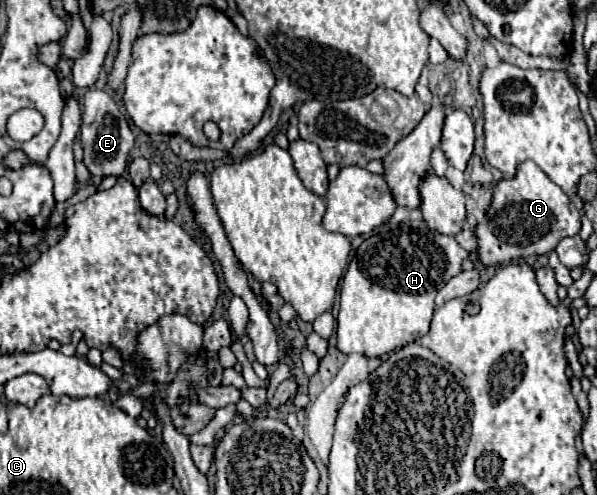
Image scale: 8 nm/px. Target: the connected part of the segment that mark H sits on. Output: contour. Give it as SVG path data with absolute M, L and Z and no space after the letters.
M384 224L370 238L366 238L356 250L340 288L340 310L338 310L338 332L336 346L344 354L364 354L364 356L382 356L392 350L398 350L416 338L422 338L430 330L434 314L436 292L452 278L462 272L462 262L470 256L454 236L444 236L438 232L422 228L412 228L408 224L390 226Z

